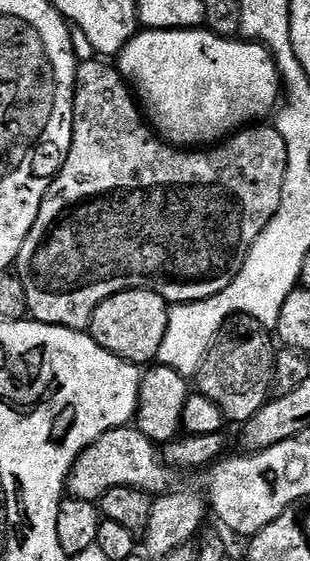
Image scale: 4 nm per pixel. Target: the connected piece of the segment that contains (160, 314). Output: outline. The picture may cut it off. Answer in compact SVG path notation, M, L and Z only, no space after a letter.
M132 289L122 291L113 297L109 297L99 307L93 320L93 334L104 346L114 352L115 355L122 356L123 359L130 360L136 365L144 365L150 359L158 360L163 354L163 346L166 343L166 337L171 332L173 322L173 307L163 295L158 295L155 289Z

